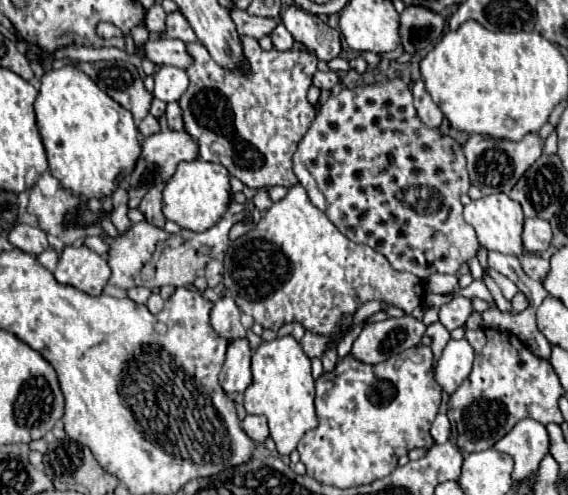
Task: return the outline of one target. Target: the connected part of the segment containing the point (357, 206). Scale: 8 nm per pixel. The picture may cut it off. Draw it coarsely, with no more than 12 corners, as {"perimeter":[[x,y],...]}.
{"perimeter":[[399,77],[323,103],[293,171],[397,271],[479,249],[461,145]]}

